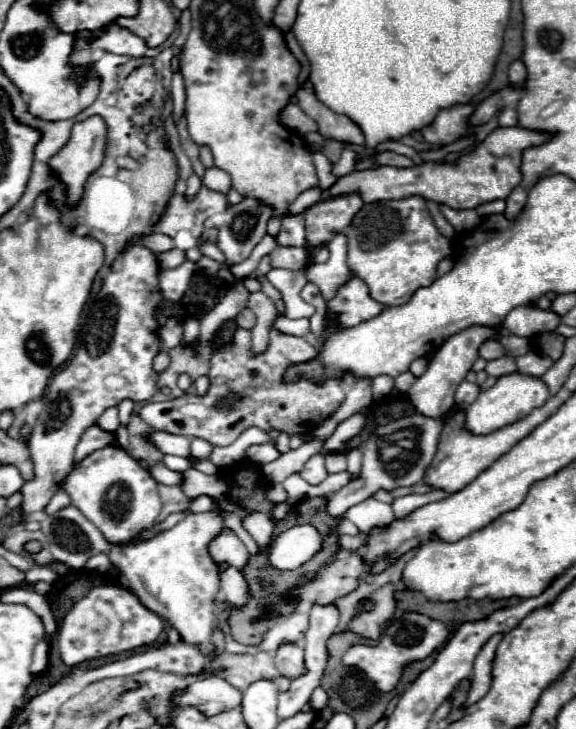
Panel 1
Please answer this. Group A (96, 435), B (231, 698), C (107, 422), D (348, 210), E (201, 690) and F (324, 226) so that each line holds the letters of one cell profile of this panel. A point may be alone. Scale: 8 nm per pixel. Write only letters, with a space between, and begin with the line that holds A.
A
B E
C
D F

